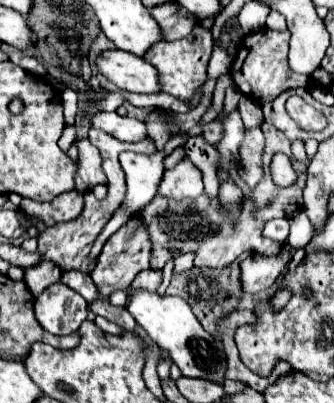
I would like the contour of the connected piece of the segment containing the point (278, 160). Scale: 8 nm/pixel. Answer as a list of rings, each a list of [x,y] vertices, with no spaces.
[[[274,155],[272,159],[272,179],[276,181],[276,185],[280,187],[288,187],[296,181],[296,175],[294,175],[294,169],[290,165],[290,159],[286,155]]]

